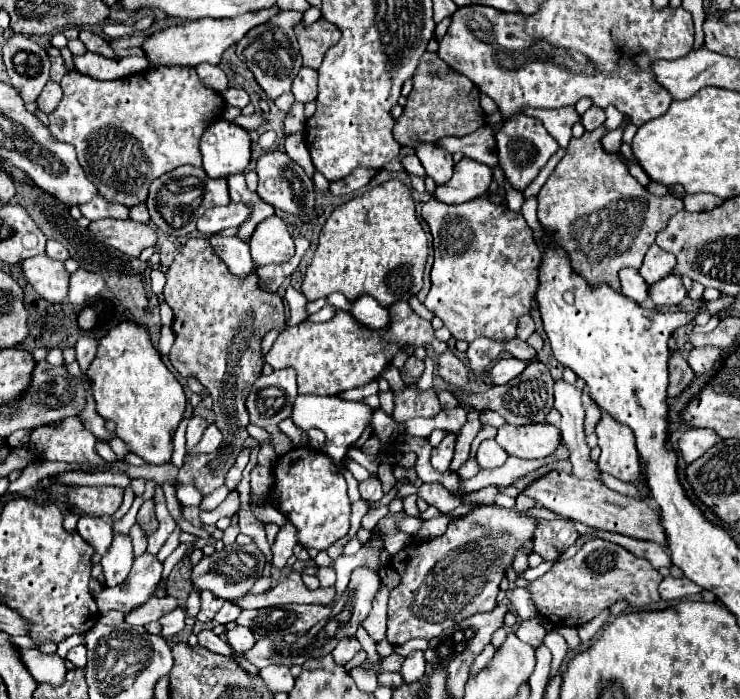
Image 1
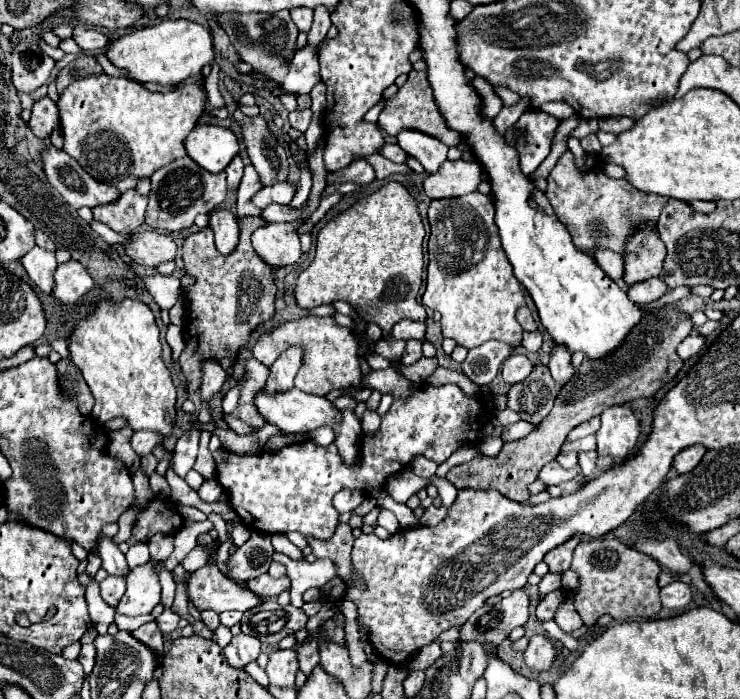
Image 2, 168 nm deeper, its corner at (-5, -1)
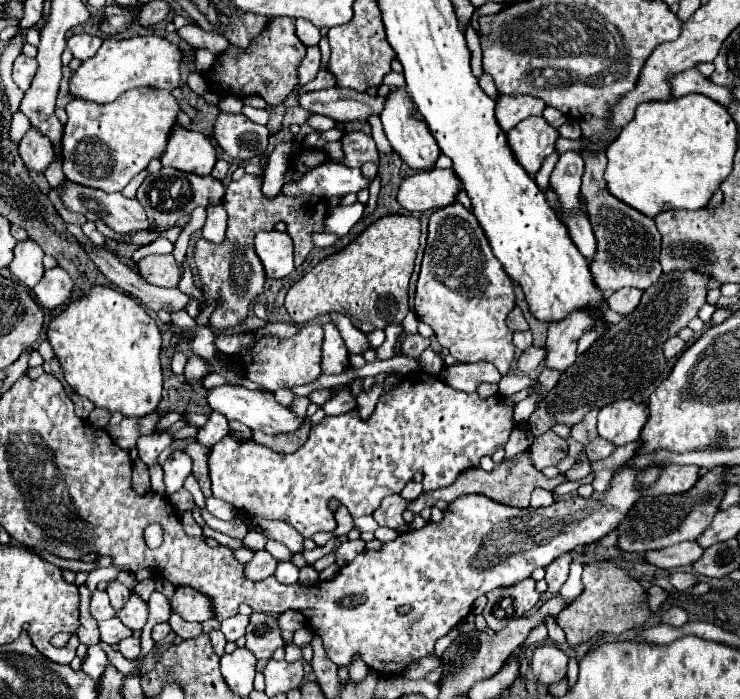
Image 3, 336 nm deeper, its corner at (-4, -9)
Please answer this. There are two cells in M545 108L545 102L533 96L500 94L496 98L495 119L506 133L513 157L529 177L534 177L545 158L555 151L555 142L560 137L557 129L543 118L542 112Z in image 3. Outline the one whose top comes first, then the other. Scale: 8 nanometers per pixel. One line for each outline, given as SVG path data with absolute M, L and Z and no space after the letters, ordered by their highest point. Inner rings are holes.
M500 94L496 98L495 119L497 119L501 130L507 133L520 124L522 120L542 115L545 108L546 104L540 98Z
M543 115L532 116L506 133L513 157L529 177L534 177L542 162L555 151L559 132Z

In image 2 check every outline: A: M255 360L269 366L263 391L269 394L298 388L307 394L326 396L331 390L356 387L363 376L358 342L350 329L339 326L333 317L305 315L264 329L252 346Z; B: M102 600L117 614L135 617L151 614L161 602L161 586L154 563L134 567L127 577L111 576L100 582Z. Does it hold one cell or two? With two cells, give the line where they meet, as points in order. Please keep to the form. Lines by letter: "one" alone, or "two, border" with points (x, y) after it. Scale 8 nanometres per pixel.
A: two, border (270, 366), (285, 349), (298, 344), (303, 356), (293, 379), (295, 386)
B: two, border (127, 577), (125, 590), (115, 609)

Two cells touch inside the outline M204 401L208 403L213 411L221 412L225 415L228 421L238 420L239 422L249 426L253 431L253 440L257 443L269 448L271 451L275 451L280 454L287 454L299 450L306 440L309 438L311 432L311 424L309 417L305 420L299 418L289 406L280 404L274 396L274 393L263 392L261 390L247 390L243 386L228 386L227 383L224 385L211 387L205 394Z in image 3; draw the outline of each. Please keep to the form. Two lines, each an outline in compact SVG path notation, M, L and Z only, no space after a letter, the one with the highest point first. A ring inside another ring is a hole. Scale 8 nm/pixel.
M224 385L211 387L205 394L204 401L208 403L213 411L221 412L228 421L238 420L249 426L251 430L261 430L269 436L279 434L295 434L304 426L304 419L299 418L289 406L280 404L274 396L274 393L263 392L261 390L247 390L243 386Z
M309 417L304 420L304 426L301 427L299 432L295 434L279 434L277 436L269 436L261 432L261 430L253 431L253 440L257 443L269 448L280 454L287 454L299 450L306 440L309 438L311 432L311 424Z

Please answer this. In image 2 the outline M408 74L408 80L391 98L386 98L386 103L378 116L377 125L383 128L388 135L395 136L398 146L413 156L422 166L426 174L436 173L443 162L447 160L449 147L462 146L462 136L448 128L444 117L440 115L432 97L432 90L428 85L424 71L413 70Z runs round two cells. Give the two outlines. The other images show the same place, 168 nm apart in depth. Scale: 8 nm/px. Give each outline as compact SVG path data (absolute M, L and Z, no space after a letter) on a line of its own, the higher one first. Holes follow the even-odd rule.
M413 70L408 74L408 80L391 98L386 98L386 103L378 116L377 125L383 128L388 135L397 136L398 132L405 130L418 130L433 136L448 147L462 146L462 136L448 128L444 117L440 115L439 107L436 107L435 100L432 97L432 90L428 85L427 76L424 71L417 72Z
M405 130L398 132L396 140L398 146L413 156L422 166L426 174L436 173L443 162L447 160L449 147L442 141L428 136L418 130Z

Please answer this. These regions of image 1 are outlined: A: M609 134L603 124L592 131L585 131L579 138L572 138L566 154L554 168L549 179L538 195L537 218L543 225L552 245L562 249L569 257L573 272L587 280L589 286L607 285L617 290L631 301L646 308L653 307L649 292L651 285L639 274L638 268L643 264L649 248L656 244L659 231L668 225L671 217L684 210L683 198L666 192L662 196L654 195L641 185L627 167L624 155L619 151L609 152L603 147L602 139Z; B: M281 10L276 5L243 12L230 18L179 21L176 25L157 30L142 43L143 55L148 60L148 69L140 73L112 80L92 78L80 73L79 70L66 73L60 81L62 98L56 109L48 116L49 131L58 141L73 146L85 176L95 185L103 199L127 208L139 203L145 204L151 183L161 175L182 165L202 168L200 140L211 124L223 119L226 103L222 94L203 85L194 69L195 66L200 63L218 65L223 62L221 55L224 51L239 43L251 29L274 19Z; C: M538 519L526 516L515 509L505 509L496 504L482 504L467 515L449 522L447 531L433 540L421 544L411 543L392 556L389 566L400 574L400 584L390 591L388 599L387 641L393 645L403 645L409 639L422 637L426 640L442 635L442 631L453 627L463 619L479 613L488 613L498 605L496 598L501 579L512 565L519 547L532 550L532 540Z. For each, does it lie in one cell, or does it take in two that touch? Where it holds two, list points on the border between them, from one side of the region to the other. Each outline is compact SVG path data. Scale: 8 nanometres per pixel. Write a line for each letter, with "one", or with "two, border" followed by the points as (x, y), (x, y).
A: two, border (637, 268), (625, 267), (618, 274), (619, 287), (622, 292)
B: two, border (148, 68), (176, 64), (193, 68)
C: one

